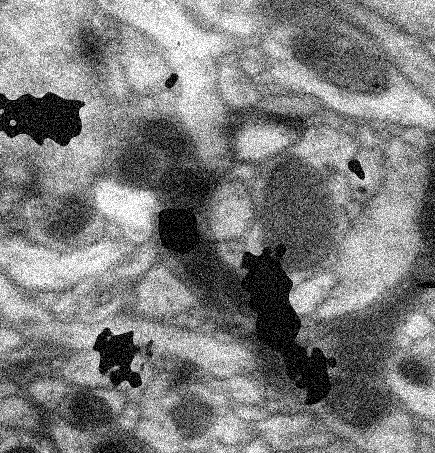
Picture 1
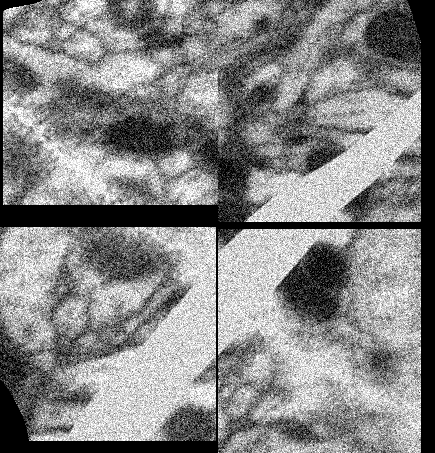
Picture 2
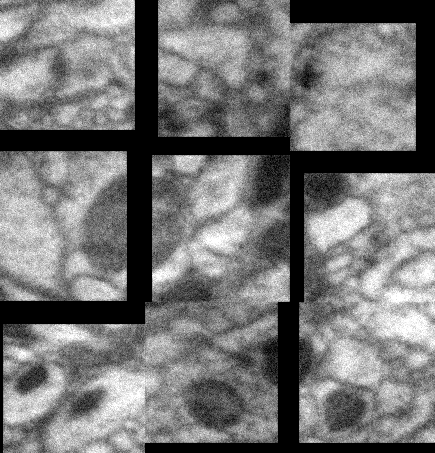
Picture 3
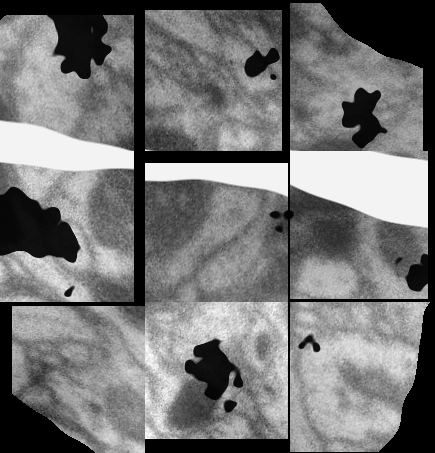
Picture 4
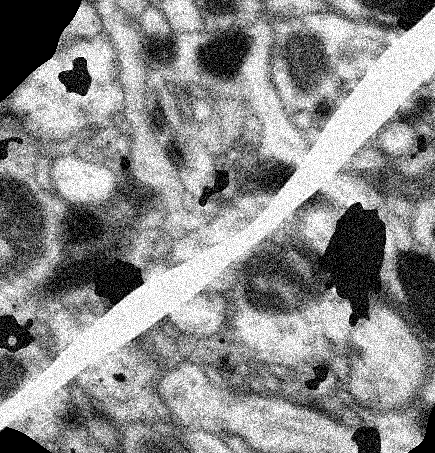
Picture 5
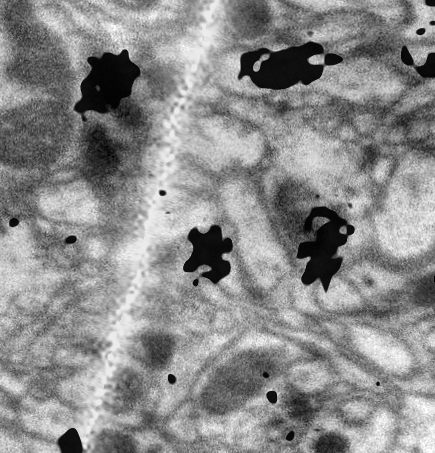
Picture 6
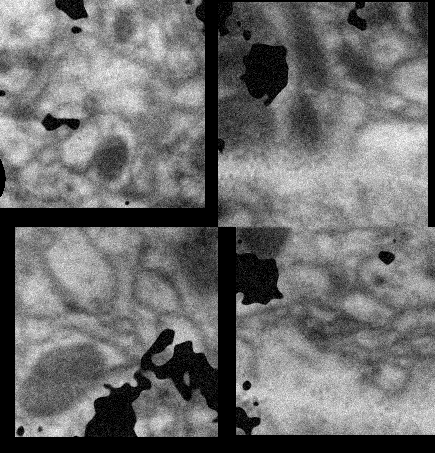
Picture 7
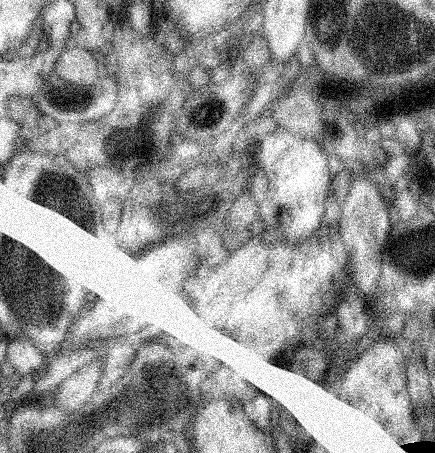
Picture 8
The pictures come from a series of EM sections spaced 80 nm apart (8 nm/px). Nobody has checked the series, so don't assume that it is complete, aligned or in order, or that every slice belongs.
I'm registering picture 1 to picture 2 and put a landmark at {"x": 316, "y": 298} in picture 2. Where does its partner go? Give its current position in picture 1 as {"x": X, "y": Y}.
{"x": 146, "y": 137}

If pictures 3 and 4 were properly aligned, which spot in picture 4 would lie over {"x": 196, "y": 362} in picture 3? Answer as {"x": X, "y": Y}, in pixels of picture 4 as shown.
{"x": 140, "y": 380}

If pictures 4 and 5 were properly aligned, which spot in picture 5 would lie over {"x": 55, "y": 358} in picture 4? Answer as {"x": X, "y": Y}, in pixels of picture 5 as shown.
{"x": 408, "y": 116}

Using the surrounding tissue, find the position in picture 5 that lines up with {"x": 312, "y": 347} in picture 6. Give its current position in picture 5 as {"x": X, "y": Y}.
{"x": 390, "y": 175}

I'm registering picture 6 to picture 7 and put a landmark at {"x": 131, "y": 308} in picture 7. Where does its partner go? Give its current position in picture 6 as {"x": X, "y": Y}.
{"x": 315, "y": 309}

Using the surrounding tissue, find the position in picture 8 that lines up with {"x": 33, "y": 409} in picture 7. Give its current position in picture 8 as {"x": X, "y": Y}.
{"x": 40, "y": 179}

